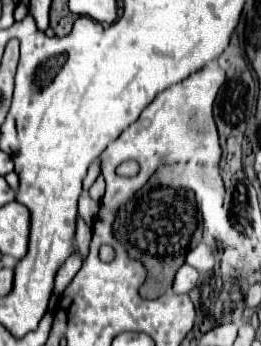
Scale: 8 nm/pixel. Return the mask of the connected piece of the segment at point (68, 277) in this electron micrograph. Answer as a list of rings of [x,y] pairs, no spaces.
[[[76,252],[72,258],[68,258],[68,262],[62,266],[62,270],[56,276],[56,286],[54,286],[56,296],[60,296],[66,290],[66,286],[72,282],[72,278],[80,270],[80,266],[82,266],[82,260],[80,260],[80,254]]]

